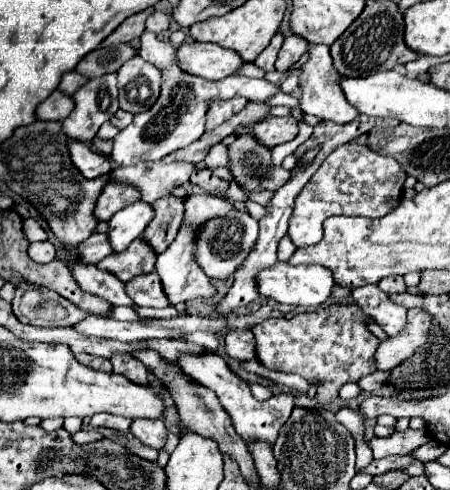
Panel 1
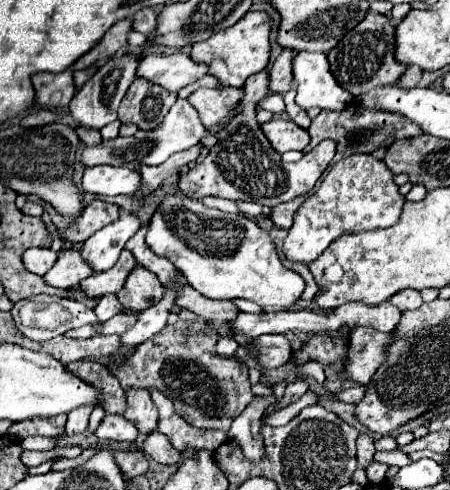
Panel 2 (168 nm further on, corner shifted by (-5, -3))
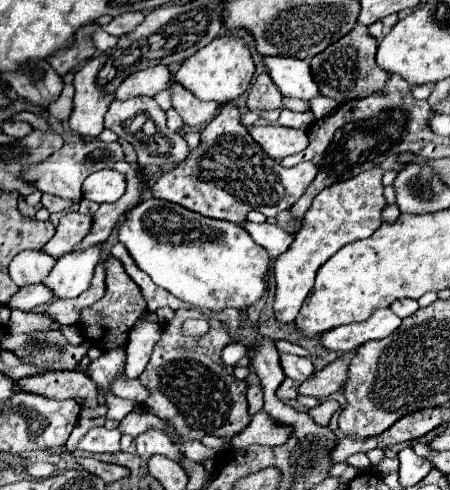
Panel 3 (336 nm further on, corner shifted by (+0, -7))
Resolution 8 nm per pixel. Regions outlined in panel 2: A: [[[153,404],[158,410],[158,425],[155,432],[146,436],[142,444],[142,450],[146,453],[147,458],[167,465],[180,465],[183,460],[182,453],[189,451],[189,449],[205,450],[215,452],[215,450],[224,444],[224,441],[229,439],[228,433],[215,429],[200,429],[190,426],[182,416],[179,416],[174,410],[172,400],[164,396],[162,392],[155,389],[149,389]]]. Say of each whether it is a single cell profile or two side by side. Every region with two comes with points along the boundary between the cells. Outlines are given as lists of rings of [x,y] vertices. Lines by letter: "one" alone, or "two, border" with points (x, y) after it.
A: two, border (156, 429), (169, 439), (171, 445), (181, 455)

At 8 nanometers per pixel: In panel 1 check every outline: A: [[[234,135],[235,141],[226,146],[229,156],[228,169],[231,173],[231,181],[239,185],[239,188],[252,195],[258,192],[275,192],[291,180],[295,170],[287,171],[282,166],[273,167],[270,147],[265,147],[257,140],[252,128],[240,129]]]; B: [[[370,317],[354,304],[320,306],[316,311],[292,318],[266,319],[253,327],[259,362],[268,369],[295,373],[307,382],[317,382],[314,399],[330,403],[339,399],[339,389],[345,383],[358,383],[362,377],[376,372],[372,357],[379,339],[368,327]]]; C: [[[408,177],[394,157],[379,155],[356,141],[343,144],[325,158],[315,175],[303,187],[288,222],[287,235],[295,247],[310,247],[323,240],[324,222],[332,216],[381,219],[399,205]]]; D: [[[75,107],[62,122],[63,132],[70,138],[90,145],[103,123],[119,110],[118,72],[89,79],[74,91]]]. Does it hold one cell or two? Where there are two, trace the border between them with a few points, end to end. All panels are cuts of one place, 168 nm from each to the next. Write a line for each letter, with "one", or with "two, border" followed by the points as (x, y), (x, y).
A: one
B: one
C: one
D: one

